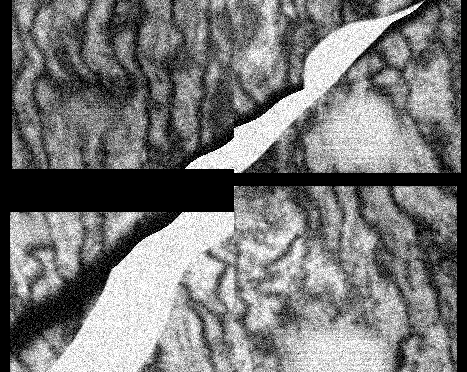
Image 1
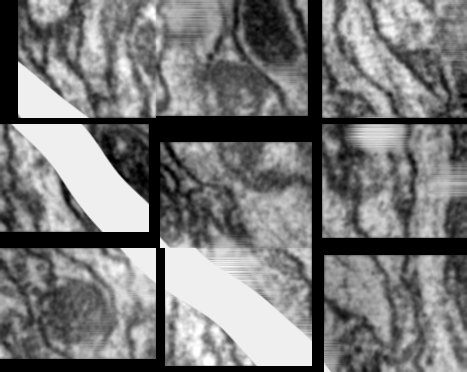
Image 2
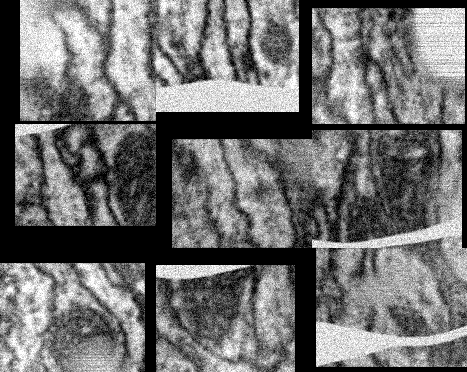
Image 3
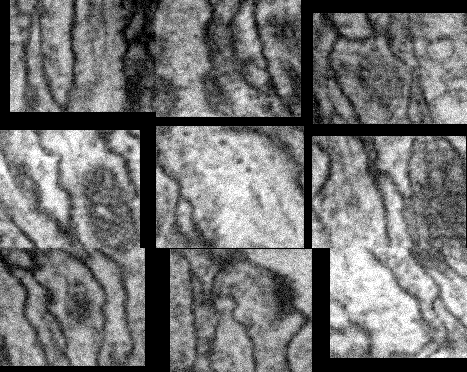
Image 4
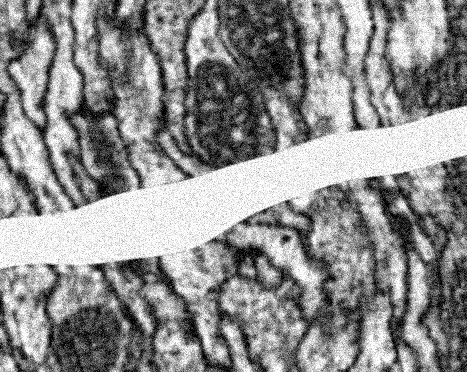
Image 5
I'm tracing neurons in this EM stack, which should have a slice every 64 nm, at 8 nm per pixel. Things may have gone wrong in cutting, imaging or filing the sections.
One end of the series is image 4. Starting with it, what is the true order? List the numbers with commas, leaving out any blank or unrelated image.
4, 2, 3, 5, 1

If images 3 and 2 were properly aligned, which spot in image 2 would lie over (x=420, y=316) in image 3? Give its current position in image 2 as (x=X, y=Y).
(x=439, y=25)

